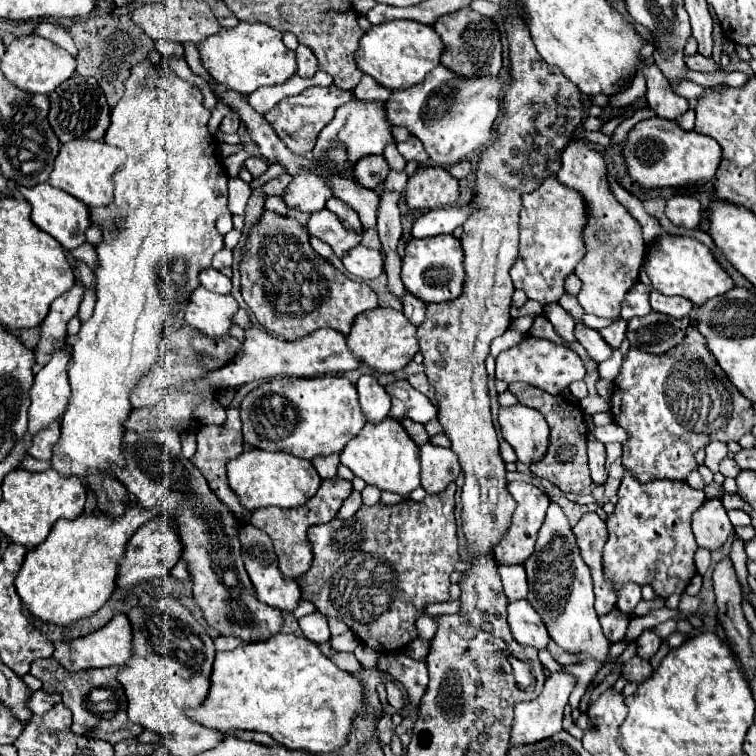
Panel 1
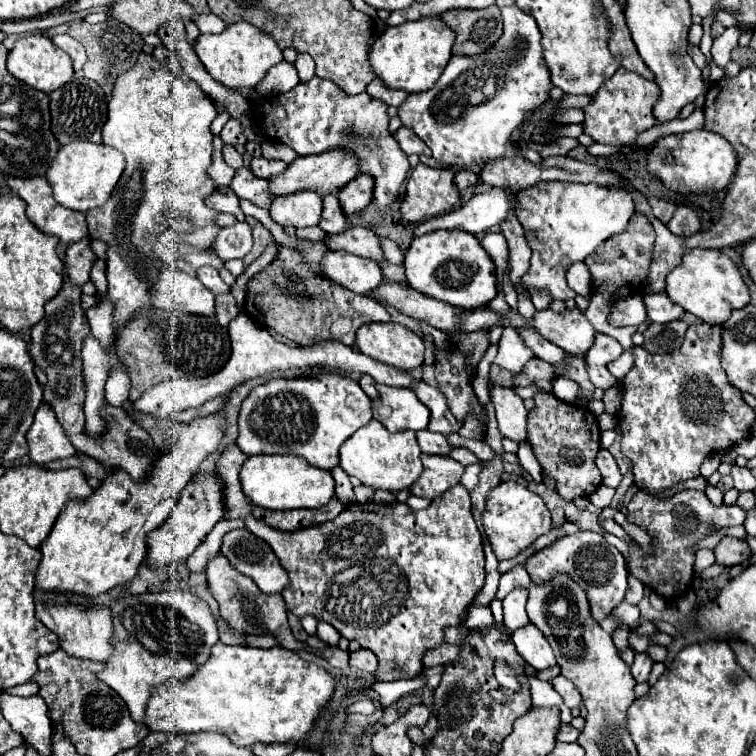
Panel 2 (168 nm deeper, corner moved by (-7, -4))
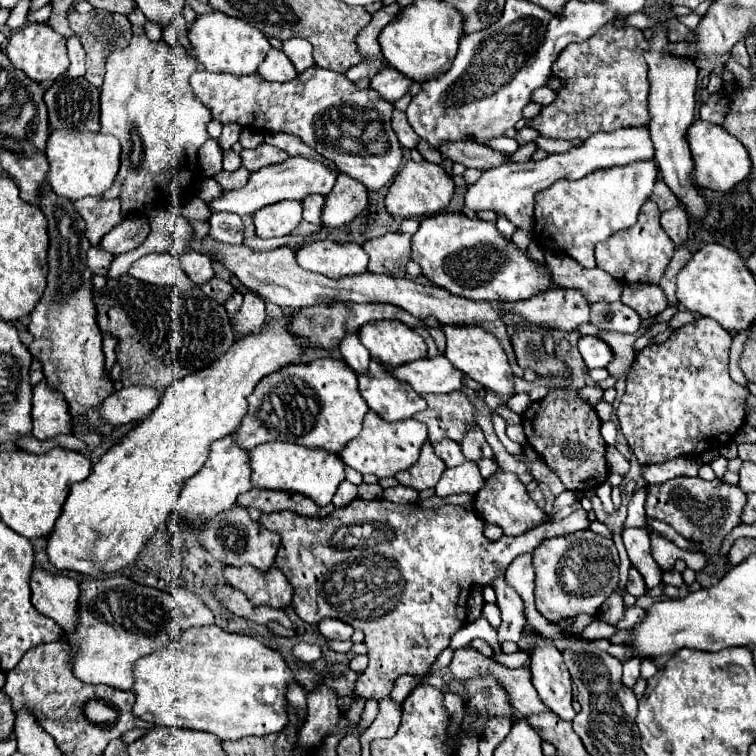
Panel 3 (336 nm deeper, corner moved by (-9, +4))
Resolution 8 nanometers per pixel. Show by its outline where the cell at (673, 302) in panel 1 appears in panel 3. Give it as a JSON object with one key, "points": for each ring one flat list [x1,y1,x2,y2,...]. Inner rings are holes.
{"points":[[625,284,621,302,633,308,641,320,653,318,667,308,667,298,663,290,651,284]]}

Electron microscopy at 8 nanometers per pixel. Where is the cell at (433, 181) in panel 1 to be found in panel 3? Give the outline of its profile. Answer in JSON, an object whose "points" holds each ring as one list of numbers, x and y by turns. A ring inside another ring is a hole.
{"points":[[409,160,403,170,397,174,395,182,389,186,385,196,385,208,395,218,415,218,415,216,433,216,445,210,453,196,453,180,445,174,445,170,431,162,413,162]]}

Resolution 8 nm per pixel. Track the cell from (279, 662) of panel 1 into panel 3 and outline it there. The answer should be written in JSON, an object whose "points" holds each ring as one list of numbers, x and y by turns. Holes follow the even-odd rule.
{"points":[[215,624,189,628,171,640,163,650,139,658,133,666,133,714,153,726,175,726,203,730,221,740,239,740,243,736,267,736,281,732,287,724,285,692,287,682,295,680,281,654,263,646,259,640,243,634,229,634]]}

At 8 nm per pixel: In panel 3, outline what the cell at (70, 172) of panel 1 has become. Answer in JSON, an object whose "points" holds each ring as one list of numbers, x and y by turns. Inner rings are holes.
{"points":[[53,130,45,146,45,156,49,160,47,182,55,194,73,202,85,196,101,196,119,172,119,154,121,144,115,136,81,130]]}

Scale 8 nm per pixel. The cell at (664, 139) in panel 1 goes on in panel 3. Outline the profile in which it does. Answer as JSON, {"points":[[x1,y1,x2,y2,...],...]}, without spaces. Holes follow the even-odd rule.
{"points":[[697,120,687,132,687,140,689,140,693,162,695,162,693,180,699,188,727,192,739,182,747,180,747,176,751,174,751,160,745,146,735,136,731,136,725,128,705,120]]}

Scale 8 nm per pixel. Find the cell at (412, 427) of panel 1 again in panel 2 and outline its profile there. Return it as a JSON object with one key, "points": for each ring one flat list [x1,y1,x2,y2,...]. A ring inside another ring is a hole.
{"points":[[419,430,417,432,417,442,421,446,421,452,425,452,425,454,445,456,451,450,447,438,443,434,437,434,437,432,431,432,431,430]]}

